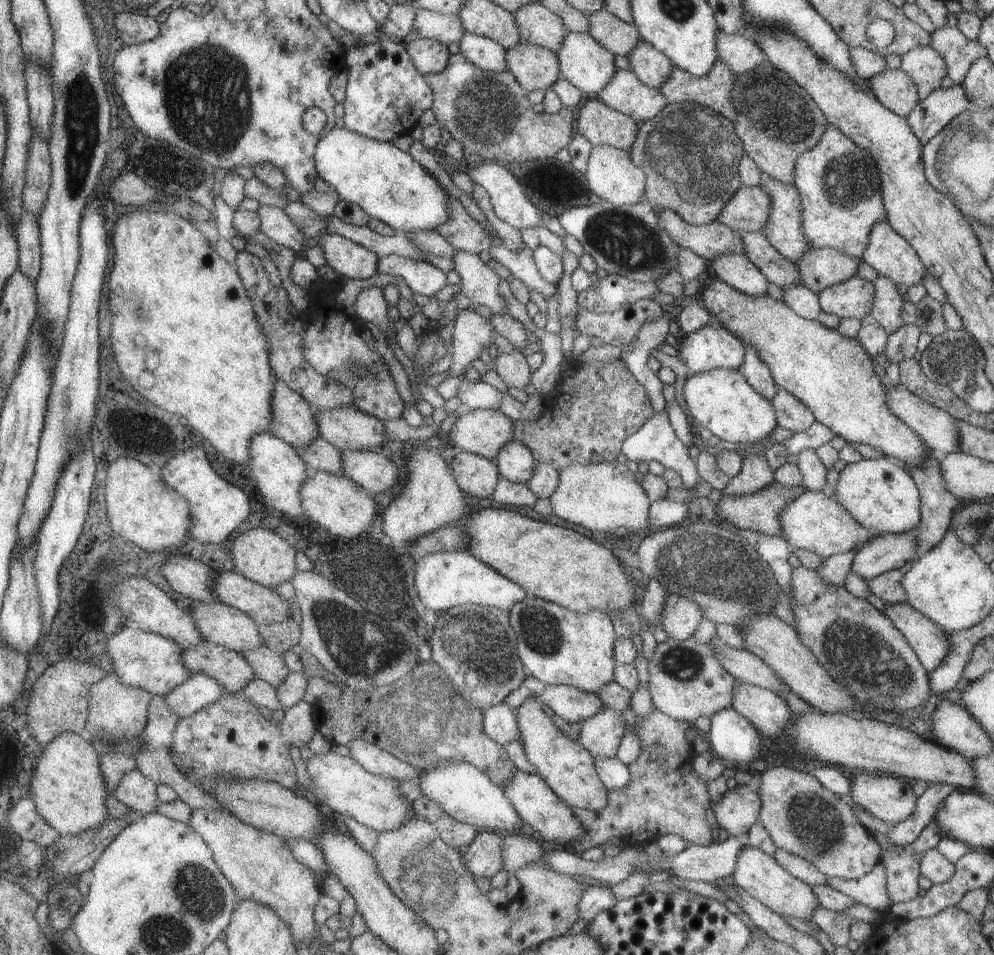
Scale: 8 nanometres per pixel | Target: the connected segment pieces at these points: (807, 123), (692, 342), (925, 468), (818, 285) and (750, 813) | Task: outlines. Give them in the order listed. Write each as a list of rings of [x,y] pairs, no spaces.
[[[766,59],[755,70],[735,75],[731,86],[731,104],[737,110],[732,122],[742,142],[744,155],[749,156],[756,168],[781,184],[793,184],[795,160],[799,154],[813,148],[827,126],[807,92],[797,86],[785,72],[774,68]]]
[[[703,326],[697,332],[681,334],[676,350],[690,374],[713,368],[738,370],[744,357],[744,345],[733,332],[721,326]]]
[[[933,451],[926,452],[926,458],[919,465],[903,464],[904,470],[908,476],[915,482],[920,497],[920,520],[915,529],[913,529],[913,536],[915,536],[915,546],[917,546],[917,552],[915,552],[915,560],[919,556],[923,556],[927,550],[934,548],[943,539],[947,530],[951,525],[951,518],[954,511],[957,510],[959,500],[955,499],[955,496],[951,492],[947,492],[945,488],[945,482],[940,474],[938,466],[939,455]]]
[[[809,248],[794,264],[801,285],[818,294],[823,288],[854,276],[858,260],[835,248]]]
[[[735,786],[712,804],[714,822],[728,837],[745,837],[748,829],[758,821],[760,801],[749,786]]]

